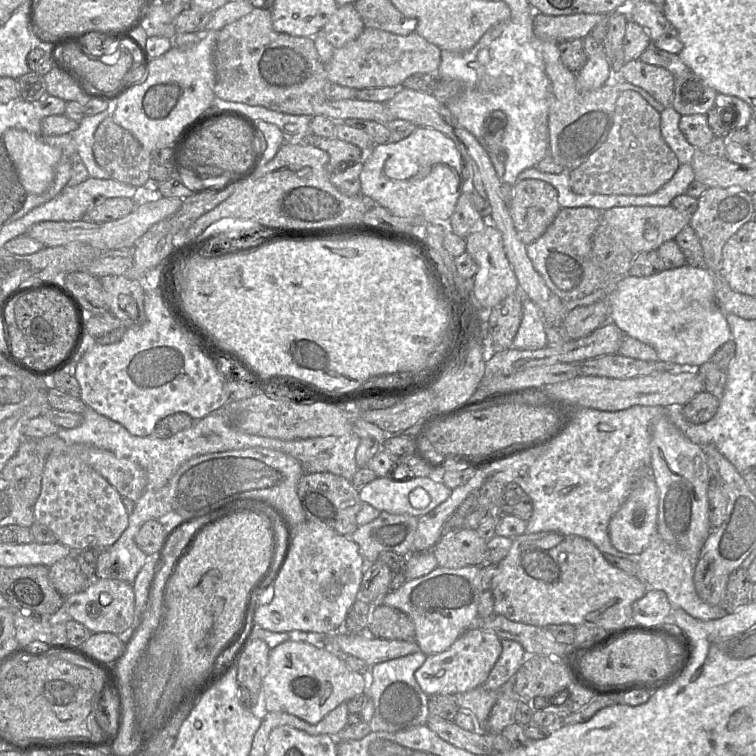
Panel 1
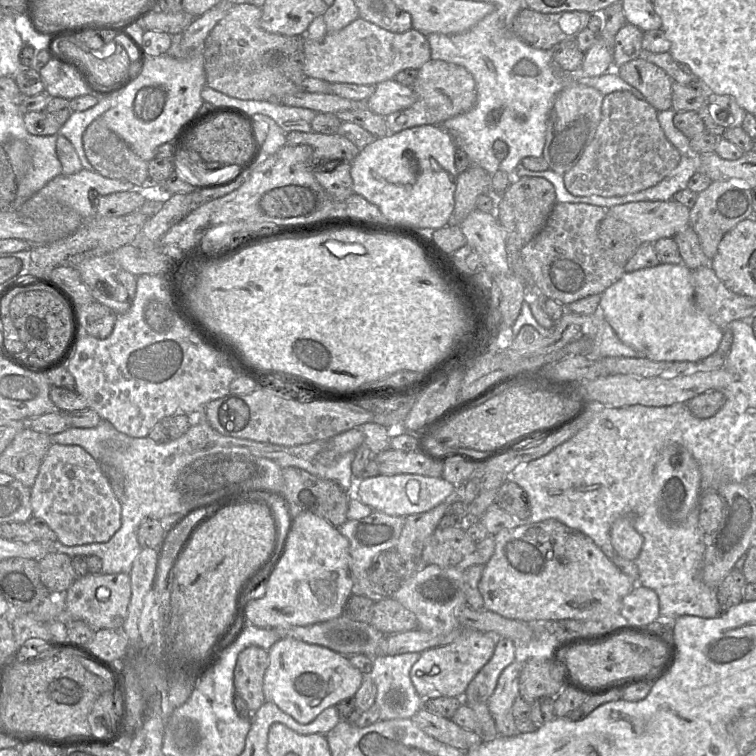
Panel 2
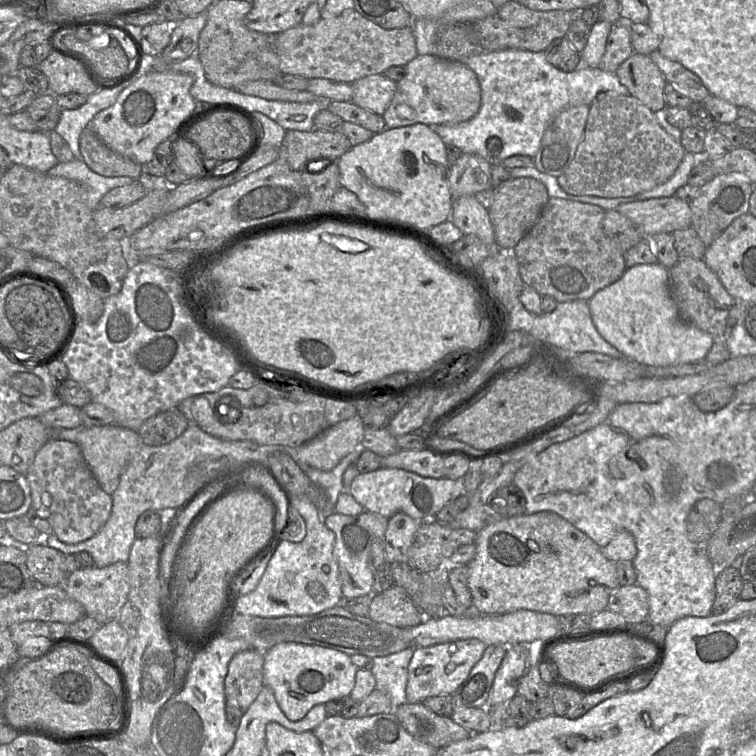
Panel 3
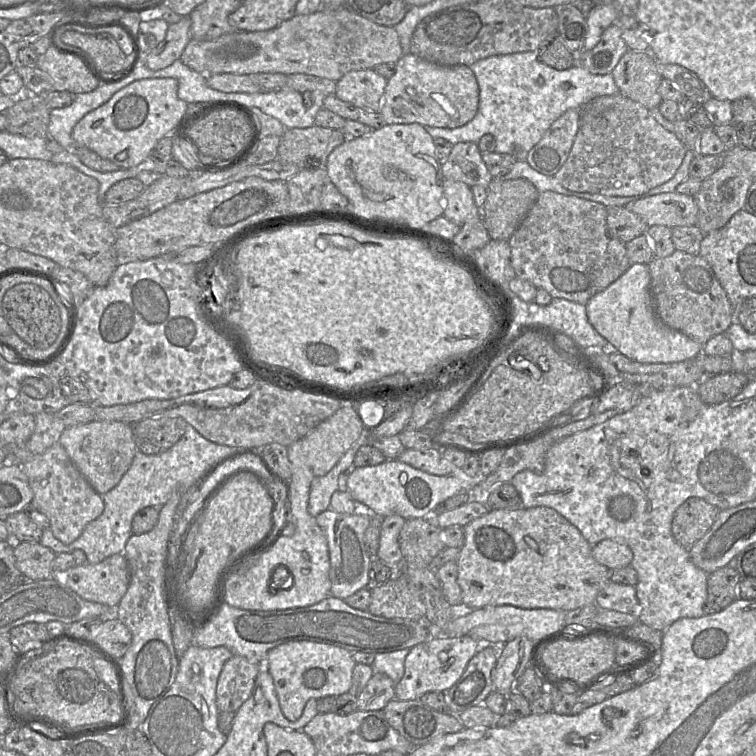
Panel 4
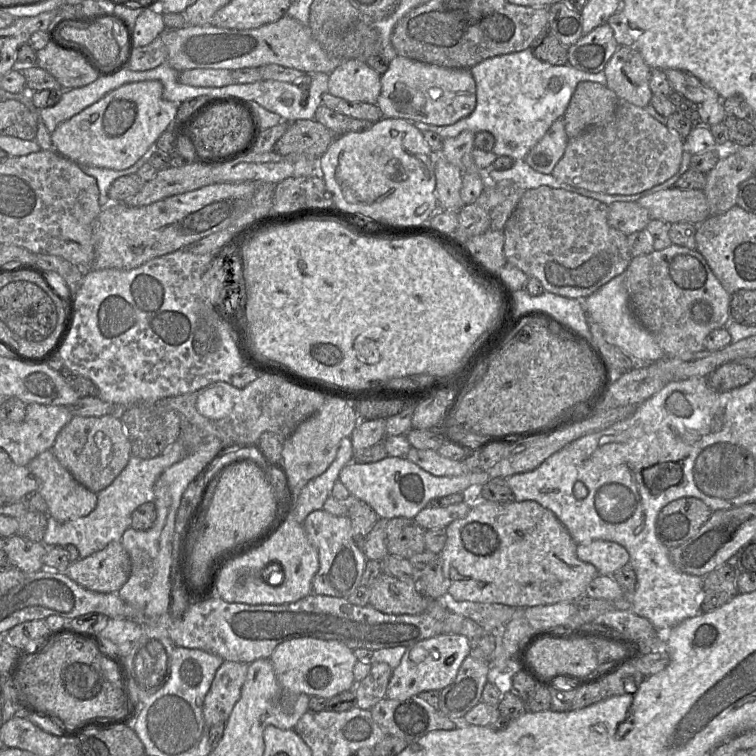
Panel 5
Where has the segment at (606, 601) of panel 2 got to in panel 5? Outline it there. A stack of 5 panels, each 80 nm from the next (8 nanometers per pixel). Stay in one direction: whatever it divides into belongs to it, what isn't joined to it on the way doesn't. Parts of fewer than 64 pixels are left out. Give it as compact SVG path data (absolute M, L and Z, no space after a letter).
M475 494L471 502L468 514L445 528L447 539L439 554L443 574L449 581L449 599L527 608L559 602L576 603L586 596L587 586L600 574L595 566L577 557L577 543L552 511L536 501L498 503L480 500Z

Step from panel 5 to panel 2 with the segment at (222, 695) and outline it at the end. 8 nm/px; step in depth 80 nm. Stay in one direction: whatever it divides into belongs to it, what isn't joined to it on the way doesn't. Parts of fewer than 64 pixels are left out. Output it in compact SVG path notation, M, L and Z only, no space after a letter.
M251 646L243 650L234 669L234 688L250 711L258 710L265 702L264 674L269 664L268 651Z

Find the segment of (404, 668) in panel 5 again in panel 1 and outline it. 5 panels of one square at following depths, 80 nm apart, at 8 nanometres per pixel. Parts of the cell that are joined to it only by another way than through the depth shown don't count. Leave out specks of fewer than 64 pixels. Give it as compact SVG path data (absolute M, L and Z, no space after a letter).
M474 626L467 629L446 650L427 656L424 664L415 672L414 677L422 691L428 696L469 692L483 685L501 653L501 639L482 627Z

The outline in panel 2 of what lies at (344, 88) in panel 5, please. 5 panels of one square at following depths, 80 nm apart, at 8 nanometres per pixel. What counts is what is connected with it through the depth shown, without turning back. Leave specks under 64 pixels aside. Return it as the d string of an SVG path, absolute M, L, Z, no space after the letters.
M394 80L375 85L374 93L367 99L367 109L386 117L387 115L409 108L416 101L412 88L402 86Z

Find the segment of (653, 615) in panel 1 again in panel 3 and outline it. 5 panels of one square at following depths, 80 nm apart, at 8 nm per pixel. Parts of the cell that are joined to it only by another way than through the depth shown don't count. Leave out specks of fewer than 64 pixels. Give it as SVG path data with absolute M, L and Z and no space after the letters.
M639 585L619 586L608 599L607 609L620 614L628 624L647 620L649 596Z

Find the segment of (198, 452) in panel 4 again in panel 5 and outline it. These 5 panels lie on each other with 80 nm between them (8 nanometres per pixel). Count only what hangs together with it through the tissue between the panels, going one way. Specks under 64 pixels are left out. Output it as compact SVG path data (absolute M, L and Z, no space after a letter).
M176 440L157 457L141 459L131 456L127 466L117 478L107 488L97 493L97 505L89 515L64 523L48 516L42 543L46 547L74 545L78 549L81 560L104 549L111 542L121 541L123 533L131 527L134 510L144 503L154 501L153 488L157 479L167 468L181 461L185 455L182 442Z

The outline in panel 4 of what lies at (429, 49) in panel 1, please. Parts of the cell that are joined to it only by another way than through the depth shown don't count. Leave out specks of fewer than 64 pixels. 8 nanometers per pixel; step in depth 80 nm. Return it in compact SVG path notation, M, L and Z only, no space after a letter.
M345 6L309 15L296 14L266 31L234 31L209 41L191 39L180 61L204 76L221 73L307 74L337 82L350 71L397 63L403 55L394 27L378 25Z

